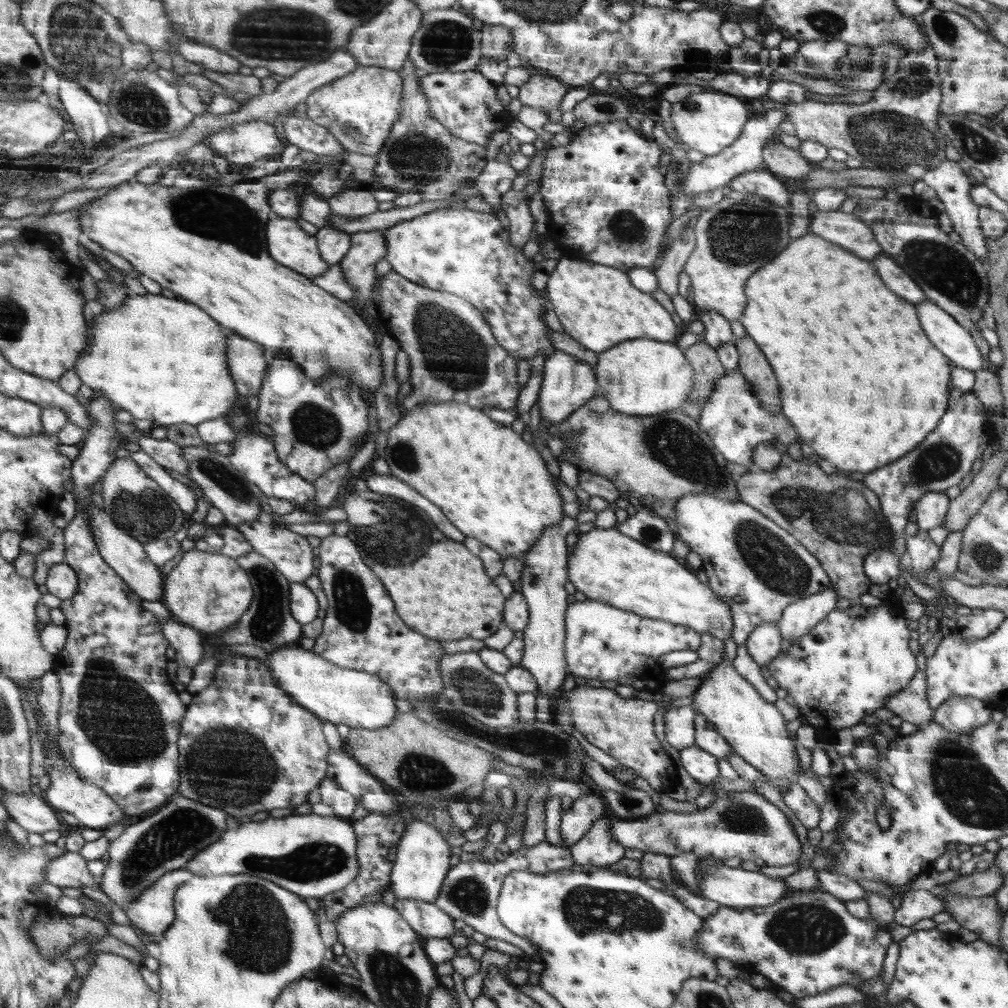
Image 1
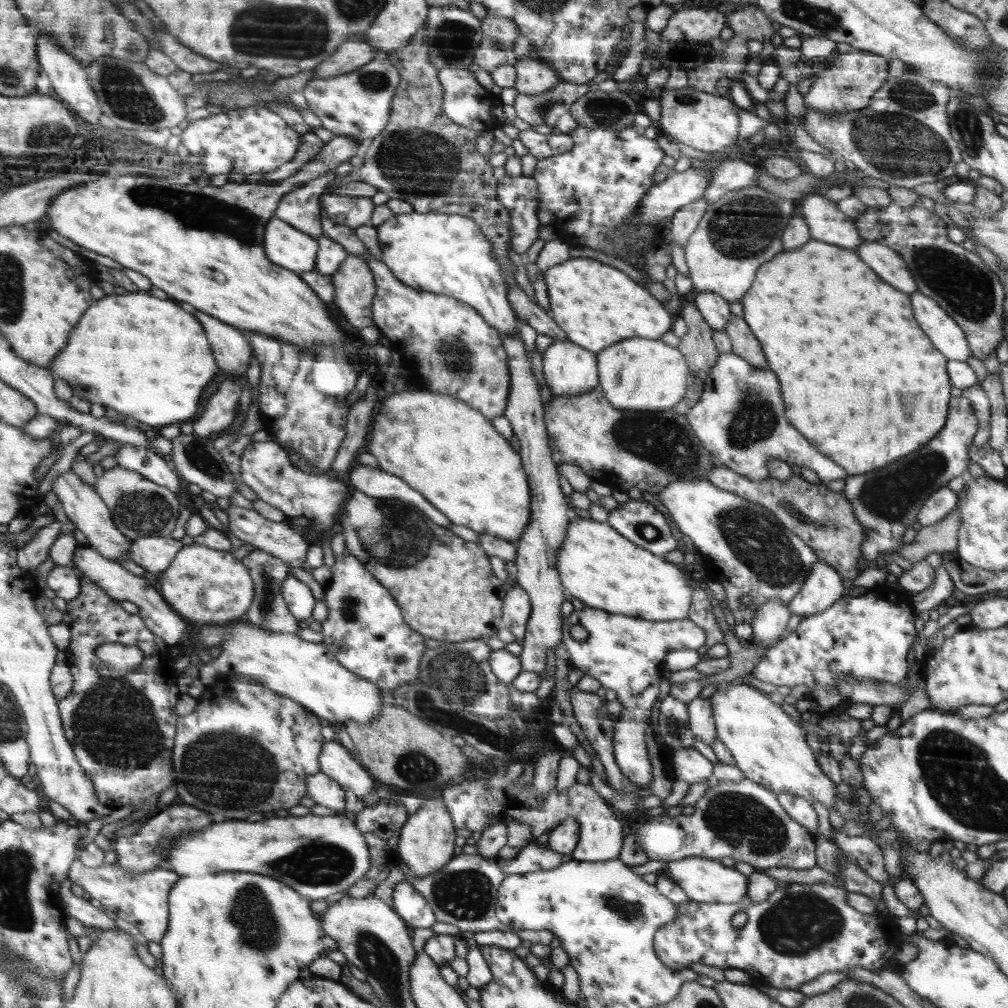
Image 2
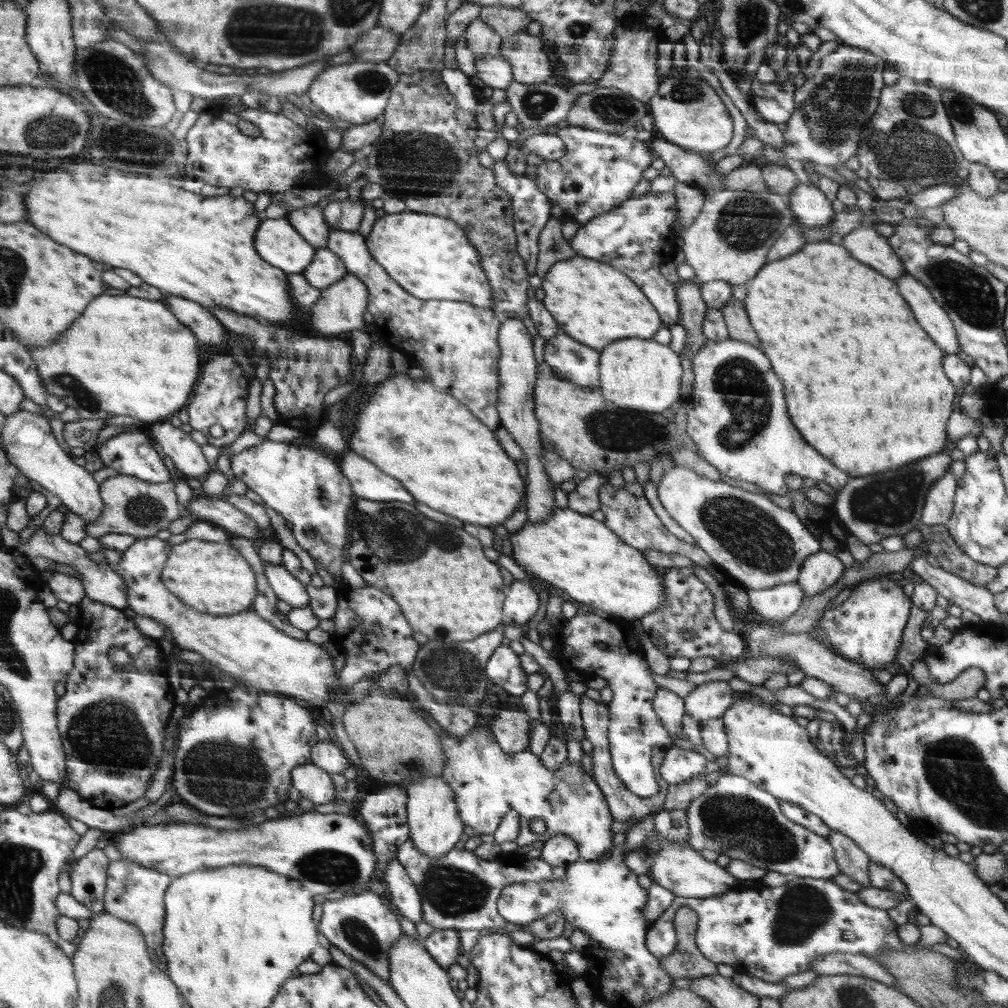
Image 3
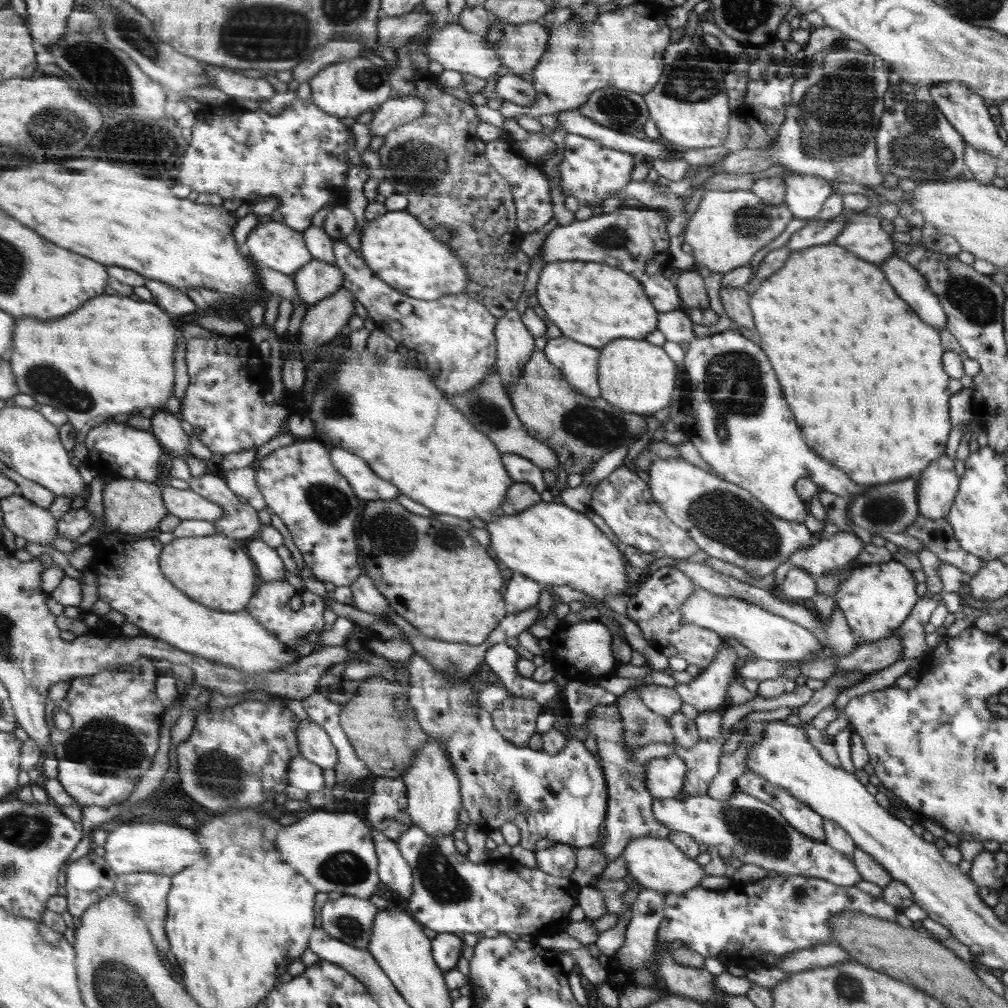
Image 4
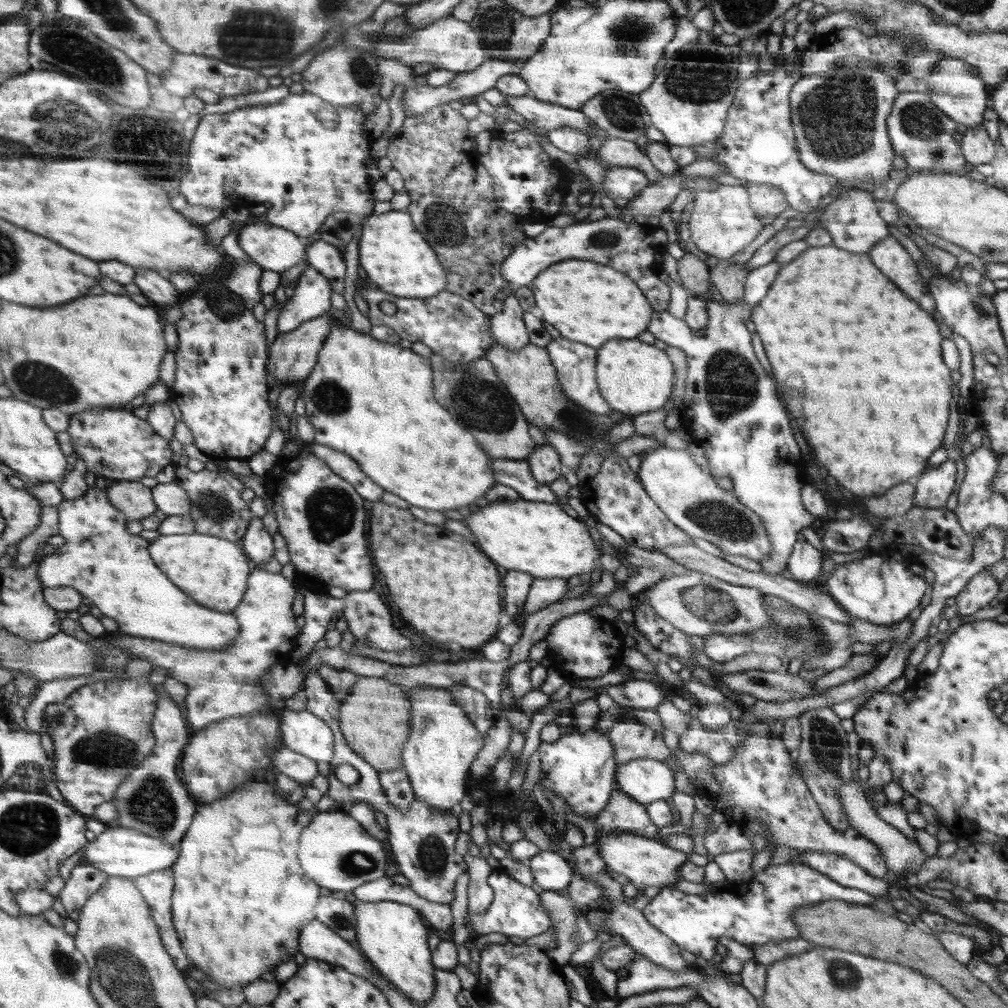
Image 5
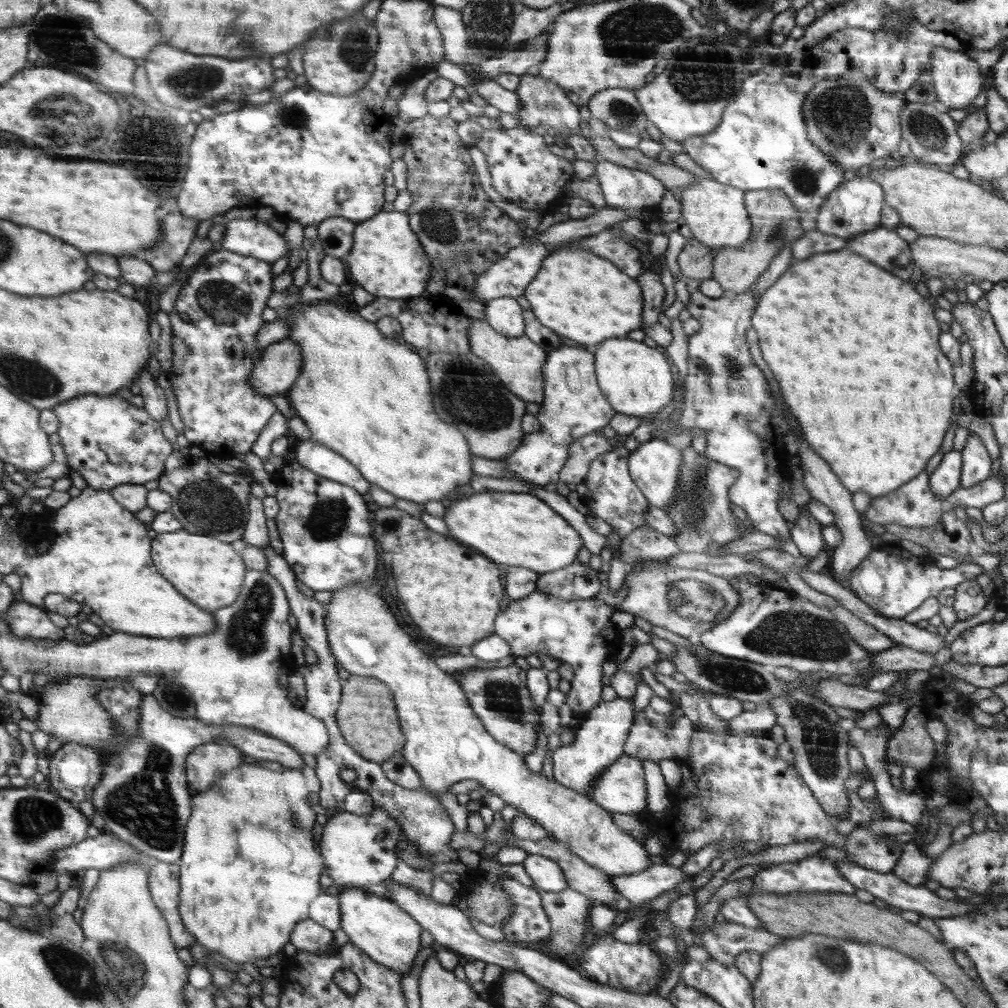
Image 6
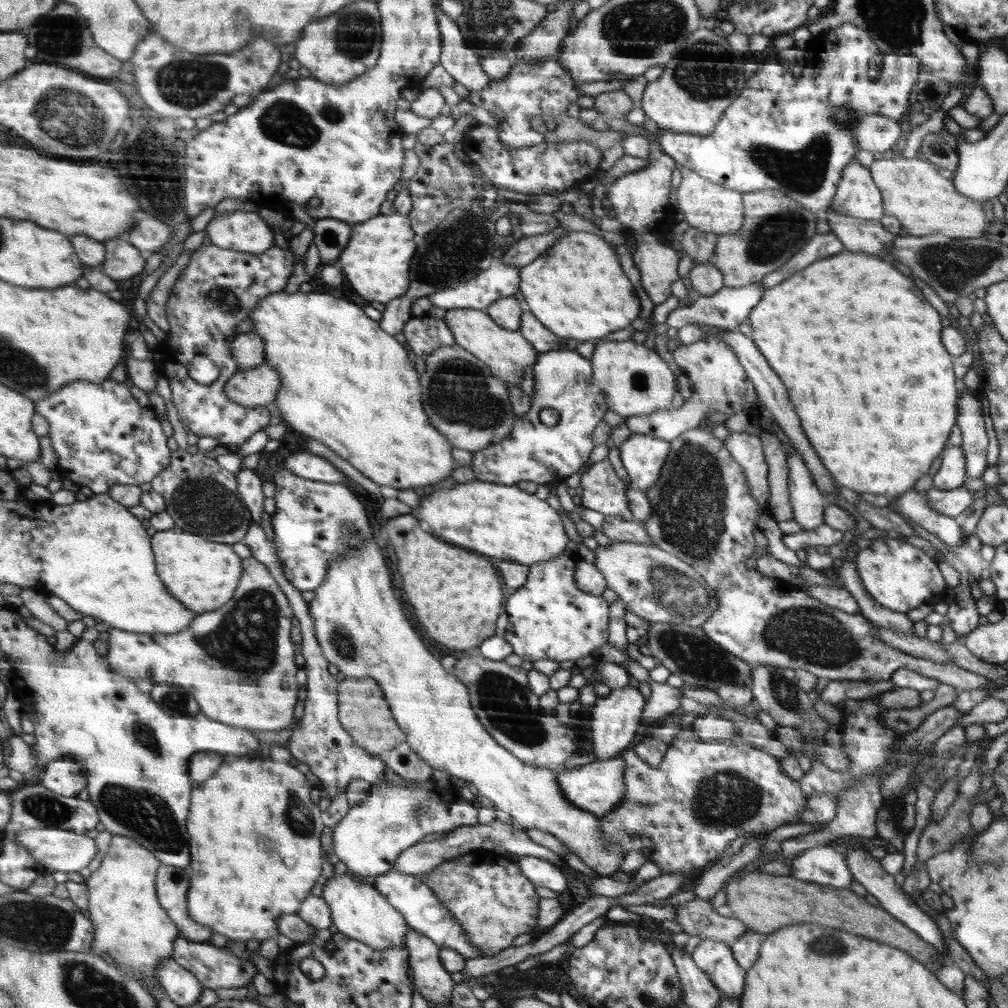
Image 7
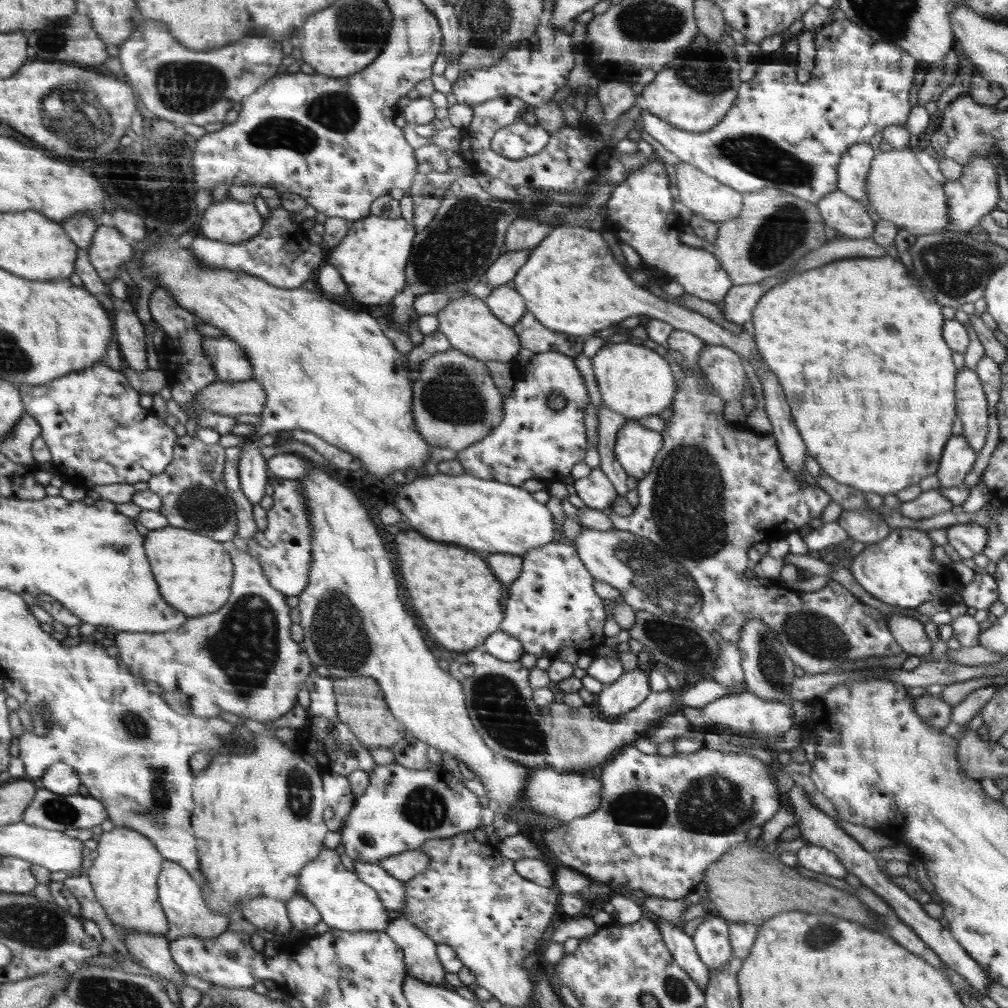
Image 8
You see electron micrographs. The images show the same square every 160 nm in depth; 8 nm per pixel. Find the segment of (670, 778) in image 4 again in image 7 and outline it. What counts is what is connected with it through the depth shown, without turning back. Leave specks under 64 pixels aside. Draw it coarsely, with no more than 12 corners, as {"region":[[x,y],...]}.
{"region":[[620,756],[565,770],[568,800],[599,817],[624,801]]}

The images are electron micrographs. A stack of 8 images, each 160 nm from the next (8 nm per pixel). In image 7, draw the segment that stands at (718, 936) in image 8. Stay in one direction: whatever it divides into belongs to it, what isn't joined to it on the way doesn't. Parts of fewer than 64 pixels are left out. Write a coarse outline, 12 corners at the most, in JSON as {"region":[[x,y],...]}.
{"region":[[723,942],[691,954],[721,996],[741,998],[747,970]]}

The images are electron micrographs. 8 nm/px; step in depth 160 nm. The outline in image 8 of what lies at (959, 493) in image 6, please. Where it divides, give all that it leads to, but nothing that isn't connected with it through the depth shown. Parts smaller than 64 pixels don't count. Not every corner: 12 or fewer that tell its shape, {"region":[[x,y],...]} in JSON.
{"region":[[940,488],[922,491],[903,502],[898,512],[924,520],[952,510],[952,503]]}

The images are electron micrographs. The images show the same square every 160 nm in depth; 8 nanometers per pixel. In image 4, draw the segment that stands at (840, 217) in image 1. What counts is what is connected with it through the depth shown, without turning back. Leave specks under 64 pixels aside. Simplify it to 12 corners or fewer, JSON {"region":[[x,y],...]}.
{"region":[[783,177],[786,207],[795,218],[814,220],[832,196],[826,178]]}

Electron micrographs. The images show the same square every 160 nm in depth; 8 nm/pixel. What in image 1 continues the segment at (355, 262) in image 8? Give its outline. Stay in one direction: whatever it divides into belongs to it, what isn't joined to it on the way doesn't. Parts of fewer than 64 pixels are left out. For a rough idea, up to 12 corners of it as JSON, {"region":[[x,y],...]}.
{"region":[[495,214],[385,229],[394,273],[481,309],[497,344],[555,351],[534,262]]}

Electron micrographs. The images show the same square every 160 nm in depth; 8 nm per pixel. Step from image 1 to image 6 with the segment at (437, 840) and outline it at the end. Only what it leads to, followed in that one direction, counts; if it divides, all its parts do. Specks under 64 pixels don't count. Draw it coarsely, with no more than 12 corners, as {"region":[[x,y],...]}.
{"region":[[378,586],[332,591],[331,653],[392,690],[427,792],[474,779],[609,877],[652,865],[612,813],[485,729]]}

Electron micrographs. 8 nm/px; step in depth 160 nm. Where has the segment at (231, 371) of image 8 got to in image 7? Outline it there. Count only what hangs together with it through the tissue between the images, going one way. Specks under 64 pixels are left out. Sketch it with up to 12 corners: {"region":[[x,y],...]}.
{"region":[[254,331],[237,334],[230,354],[239,370],[265,362],[265,340]]}

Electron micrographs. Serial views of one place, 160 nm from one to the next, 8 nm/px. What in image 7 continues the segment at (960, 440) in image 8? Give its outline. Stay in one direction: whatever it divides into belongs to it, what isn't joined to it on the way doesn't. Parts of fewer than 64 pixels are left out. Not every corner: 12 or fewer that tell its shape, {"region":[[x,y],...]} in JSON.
{"region":[[947,446],[933,487],[962,487],[968,462],[961,446]]}

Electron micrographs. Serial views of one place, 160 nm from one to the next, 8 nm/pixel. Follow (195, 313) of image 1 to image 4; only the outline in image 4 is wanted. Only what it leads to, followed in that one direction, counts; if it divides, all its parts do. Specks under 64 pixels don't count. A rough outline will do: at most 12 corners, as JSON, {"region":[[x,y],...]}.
{"region":[[118,293],[18,319],[21,392],[93,428],[164,410],[176,326]]}

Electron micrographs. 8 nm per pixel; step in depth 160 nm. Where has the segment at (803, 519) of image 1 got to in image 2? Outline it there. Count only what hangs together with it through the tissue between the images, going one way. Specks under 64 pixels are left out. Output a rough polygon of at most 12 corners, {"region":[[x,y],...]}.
{"region":[[797,475],[708,480],[768,508],[853,582],[866,528],[842,491]]}

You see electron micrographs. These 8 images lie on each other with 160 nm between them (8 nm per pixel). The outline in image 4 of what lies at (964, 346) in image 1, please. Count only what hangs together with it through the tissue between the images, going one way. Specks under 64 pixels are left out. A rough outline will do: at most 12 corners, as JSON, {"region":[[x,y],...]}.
{"region":[[896,252],[885,260],[890,284],[926,324],[948,316],[928,281]]}

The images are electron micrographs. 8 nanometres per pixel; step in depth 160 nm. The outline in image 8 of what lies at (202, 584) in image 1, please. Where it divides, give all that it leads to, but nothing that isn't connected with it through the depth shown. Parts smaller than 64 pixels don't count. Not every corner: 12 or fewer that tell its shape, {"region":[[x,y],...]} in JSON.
{"region":[[170,525],[146,548],[174,608],[226,604],[234,570],[220,541]]}

